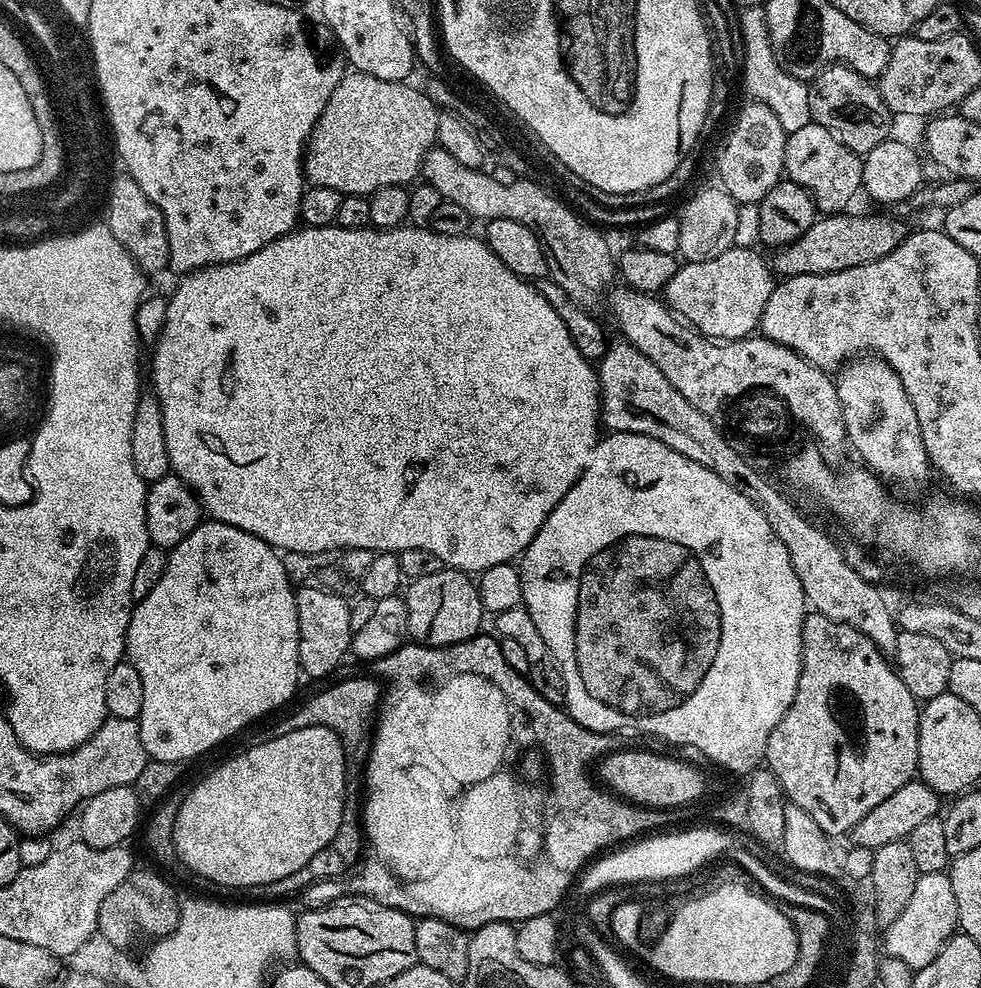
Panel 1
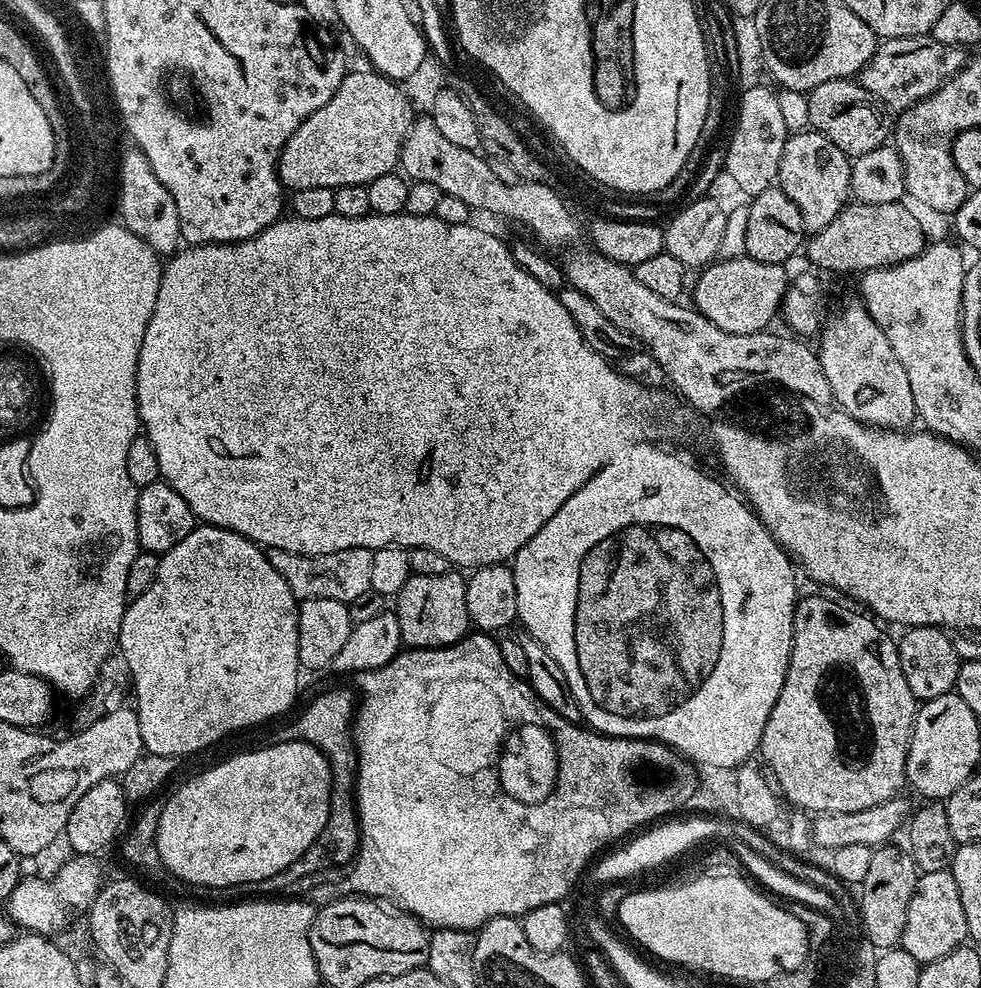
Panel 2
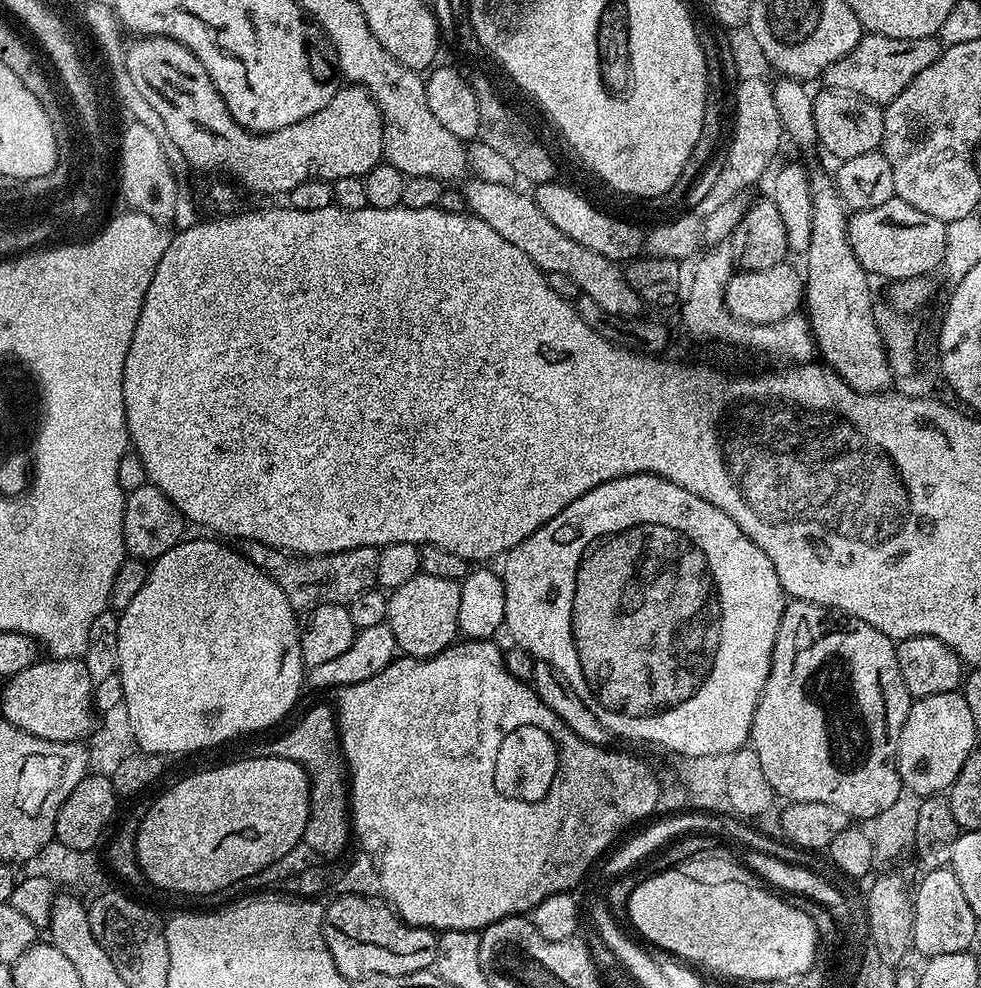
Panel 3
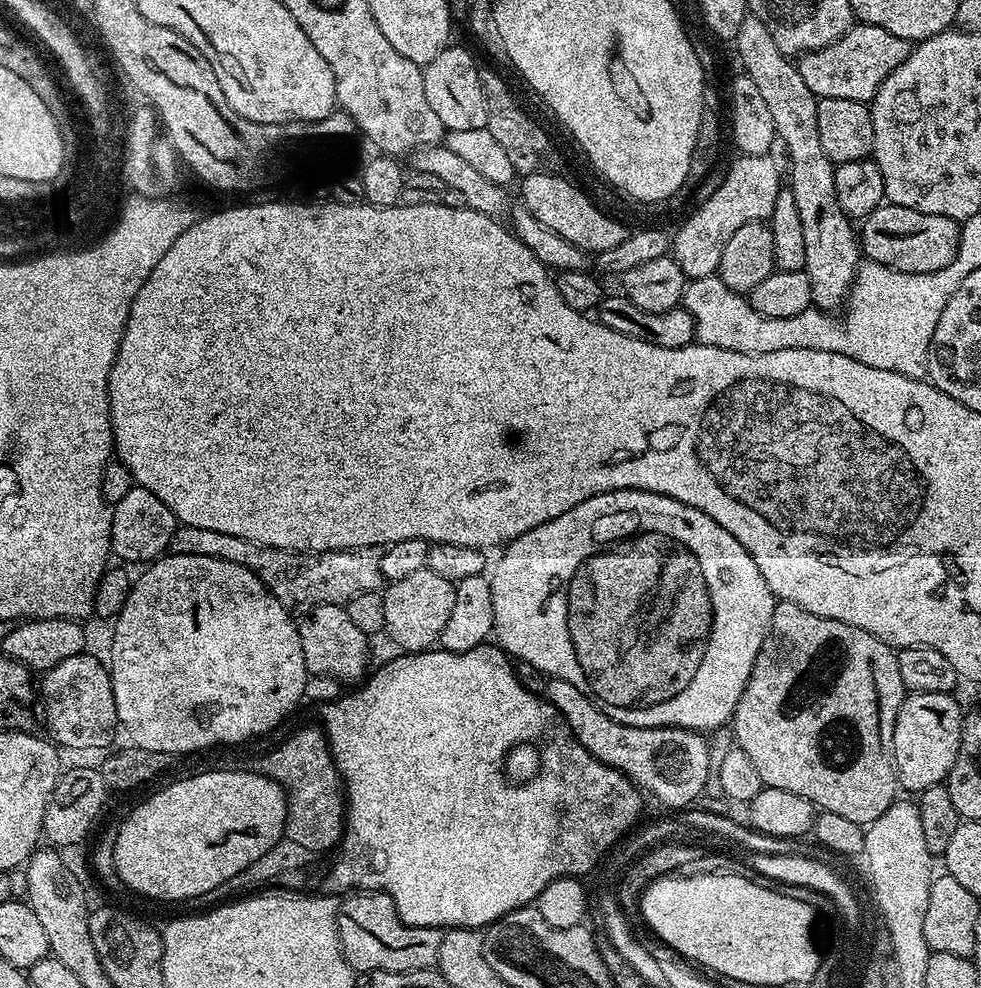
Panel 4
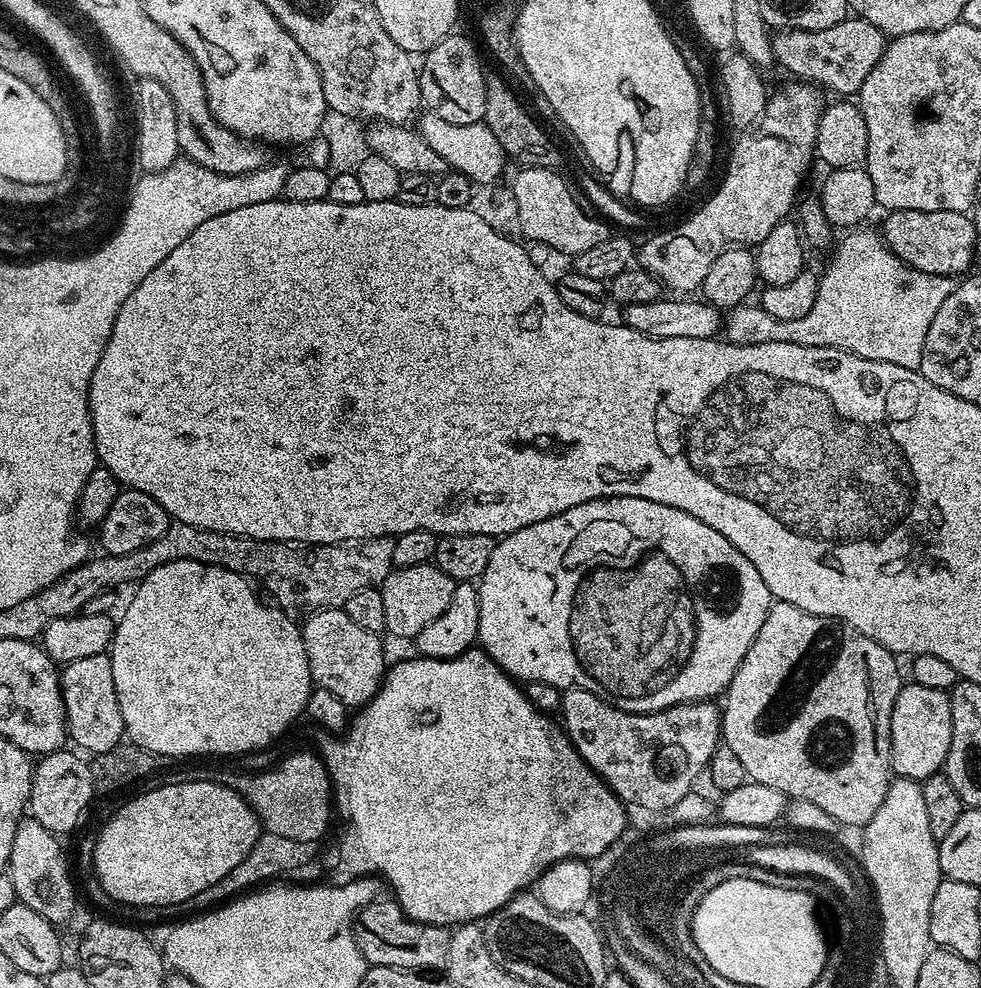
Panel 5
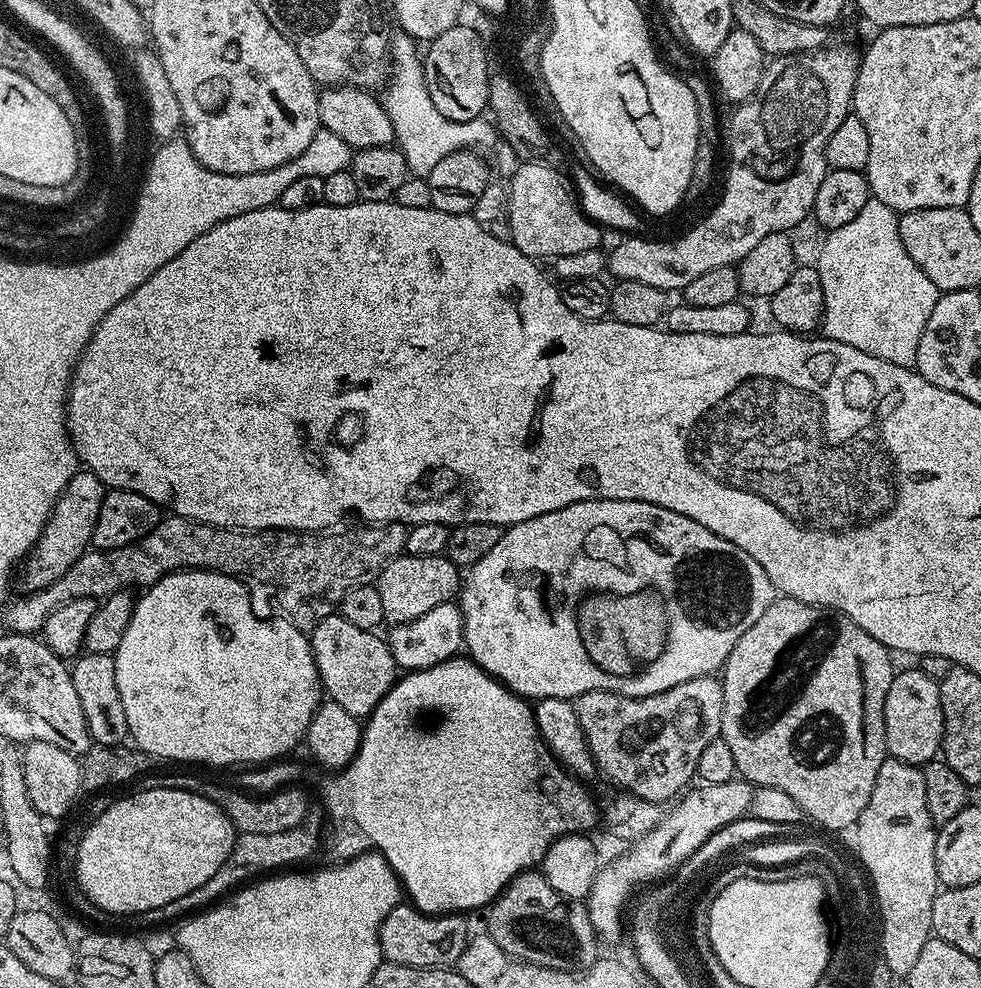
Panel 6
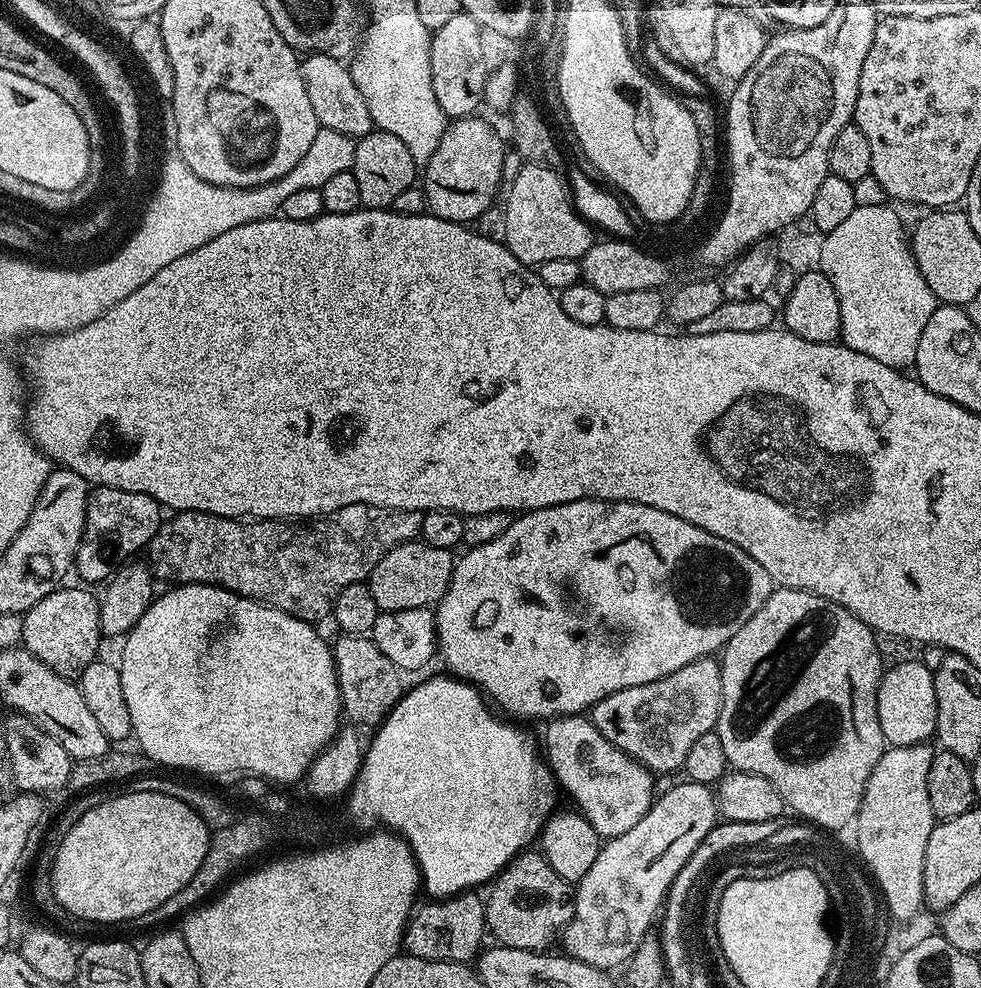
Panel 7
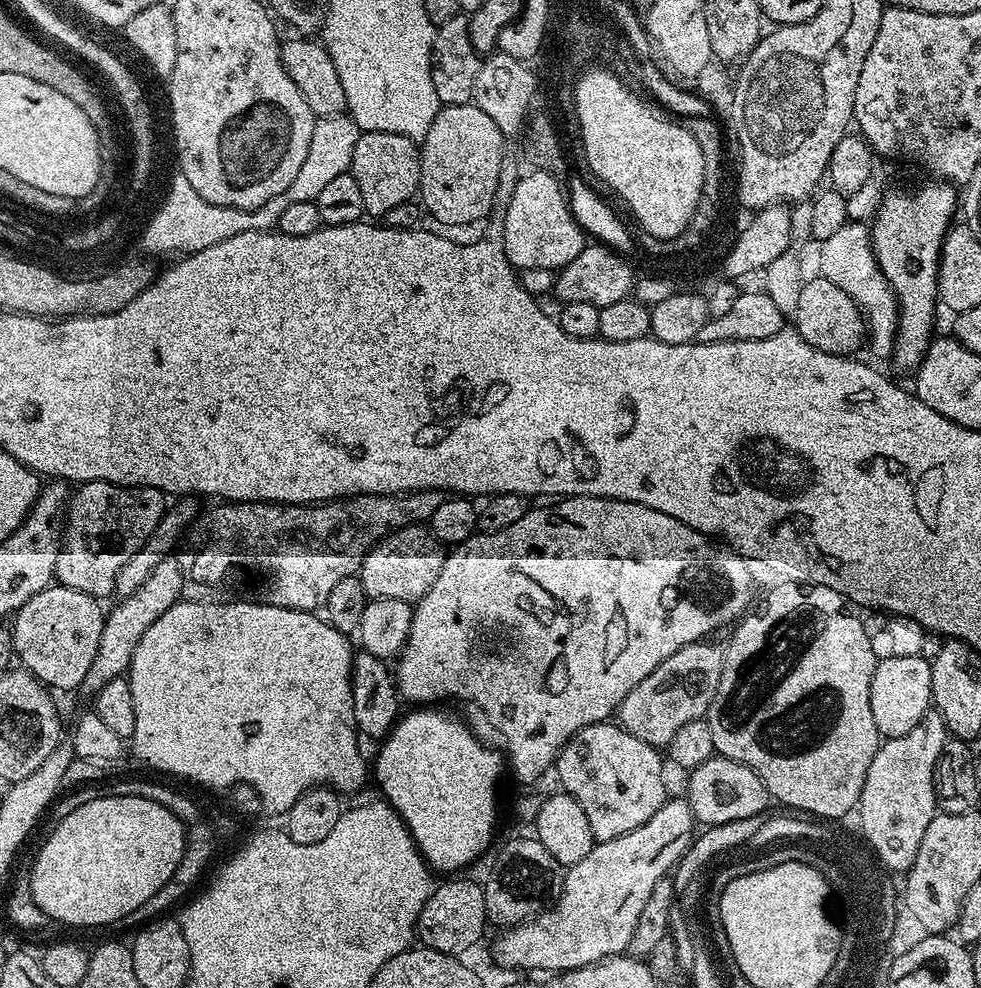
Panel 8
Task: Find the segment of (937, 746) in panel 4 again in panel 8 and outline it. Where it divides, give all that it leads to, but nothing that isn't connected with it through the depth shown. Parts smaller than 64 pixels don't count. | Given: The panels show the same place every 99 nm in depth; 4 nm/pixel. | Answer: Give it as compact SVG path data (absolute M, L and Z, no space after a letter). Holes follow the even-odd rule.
M920 655L876 661L874 678L870 682L870 710L881 737L898 738L910 734L932 707L932 665L929 661Z

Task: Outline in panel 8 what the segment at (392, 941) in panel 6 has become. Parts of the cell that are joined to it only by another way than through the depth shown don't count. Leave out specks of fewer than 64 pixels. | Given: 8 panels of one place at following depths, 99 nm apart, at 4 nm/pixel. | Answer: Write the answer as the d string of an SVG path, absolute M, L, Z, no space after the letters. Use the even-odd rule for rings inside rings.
M448 878L445 884L437 883L430 898L422 906L416 923L416 936L419 943L430 950L438 950L447 956L463 957L480 940L488 924L486 898L483 883L472 880Z

